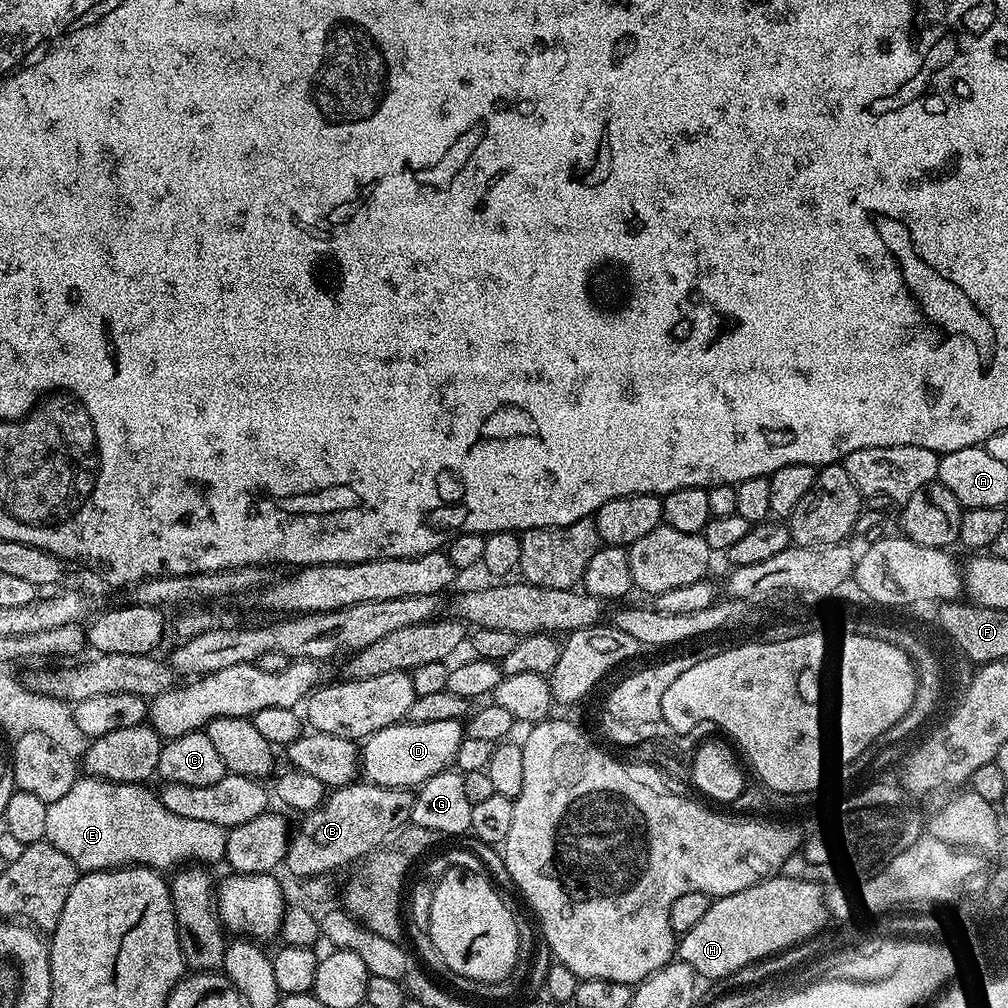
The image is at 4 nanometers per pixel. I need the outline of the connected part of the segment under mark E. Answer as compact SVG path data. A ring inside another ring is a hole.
M85 775L77 778L74 786L70 786L69 792L58 798L58 802L49 804L44 840L62 850L62 854L66 854L66 858L70 858L81 873L86 873L106 872L109 868L125 866L172 870L189 862L199 862L204 866L219 865L226 854L227 837L225 828L214 826L214 822L198 822L194 818L170 814L170 810L162 806L159 795L143 783L122 784Z

